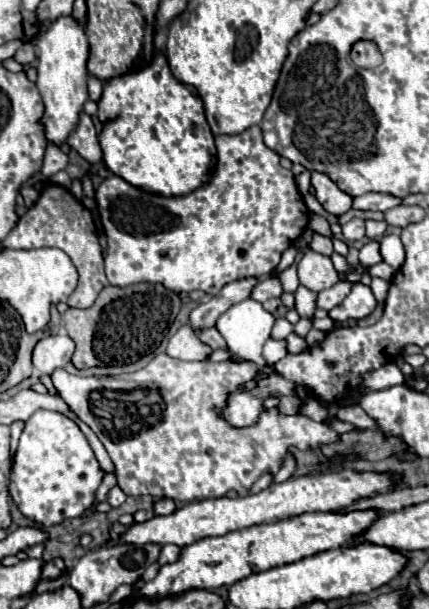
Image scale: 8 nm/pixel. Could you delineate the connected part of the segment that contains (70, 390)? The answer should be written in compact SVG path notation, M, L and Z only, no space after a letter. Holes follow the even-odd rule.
M159 353L153 361L147 363L151 371L139 371L135 375L119 375L119 377L79 377L71 375L65 369L57 369L51 373L53 385L59 391L61 399L75 411L75 415L91 427L91 431L105 445L111 461L117 467L117 483L127 495L153 495L157 499L169 497L179 501L199 501L209 497L223 497L227 491L235 491L237 495L247 495L251 485L265 473L277 473L281 467L281 459L285 451L293 445L299 449L315 449L323 443L331 443L339 437L333 429L323 423L315 423L305 415L283 415L279 411L279 397L267 397L263 401L263 413L259 421L251 427L235 429L223 417L223 409L227 407L227 399L231 393L239 389L253 389L259 377L265 377L259 365L251 365L251 361L221 361L213 363L205 361L181 361L173 359L167 353ZM183 377L183 381L175 381L175 393L163 397L165 379Z

